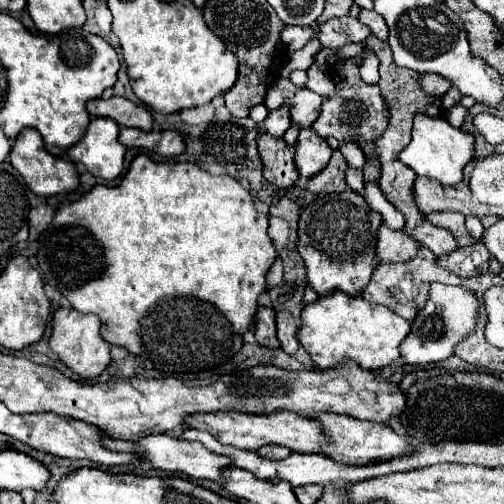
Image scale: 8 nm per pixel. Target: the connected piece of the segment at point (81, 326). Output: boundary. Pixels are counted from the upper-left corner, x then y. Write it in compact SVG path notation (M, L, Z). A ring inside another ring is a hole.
M61 307L53 313L53 333L49 347L71 371L75 371L83 379L99 377L111 363L111 345L101 337L101 319L97 319L97 315L79 313L73 307Z

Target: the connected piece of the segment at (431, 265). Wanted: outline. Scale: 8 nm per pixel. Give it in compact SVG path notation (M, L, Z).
M419 247L419 253L413 259L409 259L407 263L379 263L373 277L371 277L371 283L363 289L361 295L365 299L369 299L371 303L379 303L379 305L389 307L391 311L395 311L403 319L413 321L417 311L423 309L423 305L425 305L427 295L429 295L429 283L433 283L433 281L449 283L449 285L463 285L463 287L471 289L479 301L483 299L483 293L489 287L503 283L503 279L499 275L491 275L491 273L469 277L469 279L463 279L459 275L451 275L451 271L445 271L443 267L437 265L437 257L427 247Z

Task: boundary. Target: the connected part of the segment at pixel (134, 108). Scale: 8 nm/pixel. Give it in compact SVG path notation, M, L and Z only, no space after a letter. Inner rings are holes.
M125 97L111 99L93 99L87 103L87 111L91 117L109 117L115 119L121 127L135 127L141 131L151 131L153 117L143 107Z

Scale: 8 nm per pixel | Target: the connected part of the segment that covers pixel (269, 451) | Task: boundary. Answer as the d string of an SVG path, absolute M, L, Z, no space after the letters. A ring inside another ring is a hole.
M263 445L257 449L257 453L261 457L267 457L267 459L285 459L291 451L287 447L281 447L281 445Z

